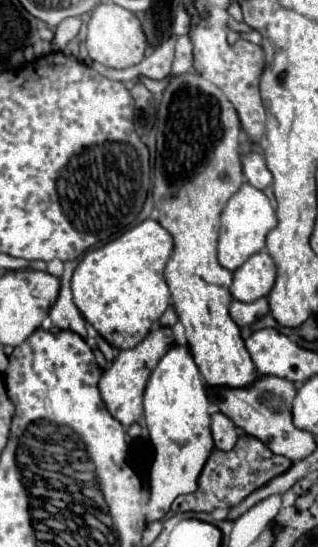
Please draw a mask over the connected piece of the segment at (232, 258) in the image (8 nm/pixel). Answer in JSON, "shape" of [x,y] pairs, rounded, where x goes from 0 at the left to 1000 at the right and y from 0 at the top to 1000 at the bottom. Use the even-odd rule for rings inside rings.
{"shape":[[[767,322],[761,344],[717,369],[704,369],[698,404],[692,391],[686,479],[692,479],[692,486],[704,486],[723,497],[736,497],[742,490],[755,490],[767,483],[767,472],[786,472],[792,464],[836,457],[836,428],[843,431],[843,424],[862,420],[862,413],[868,413],[874,402],[868,402],[868,388],[862,388],[852,366],[836,362],[830,355],[830,347],[811,347],[811,344],[786,340],[786,333]]]}

